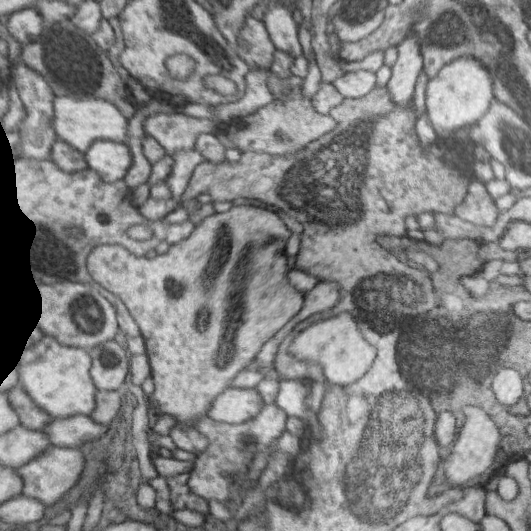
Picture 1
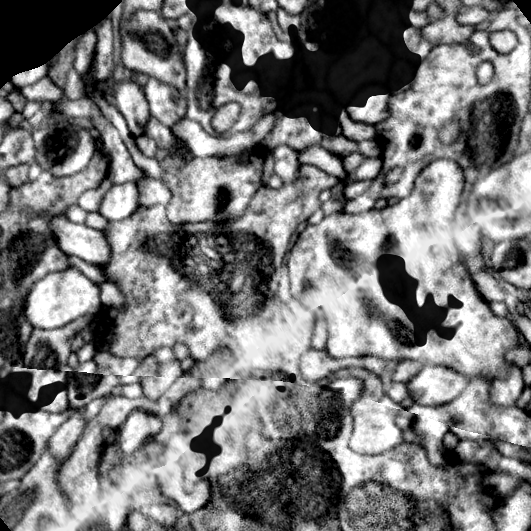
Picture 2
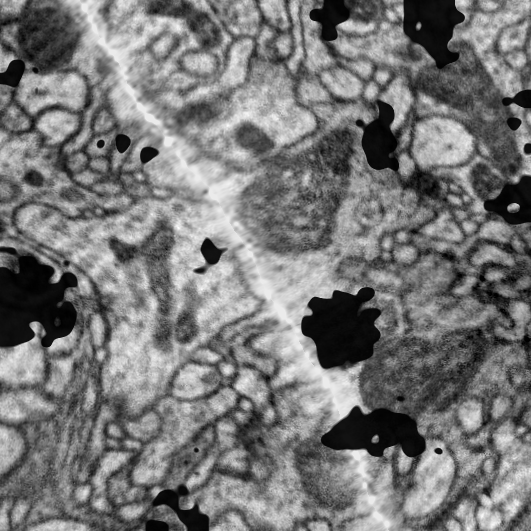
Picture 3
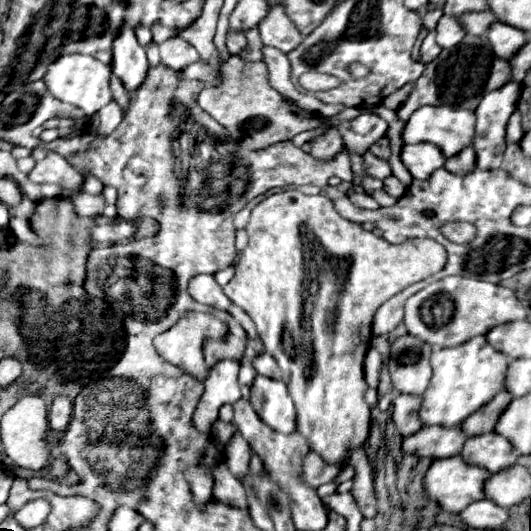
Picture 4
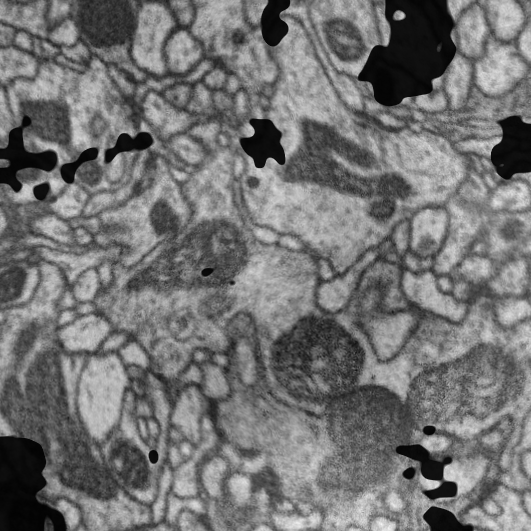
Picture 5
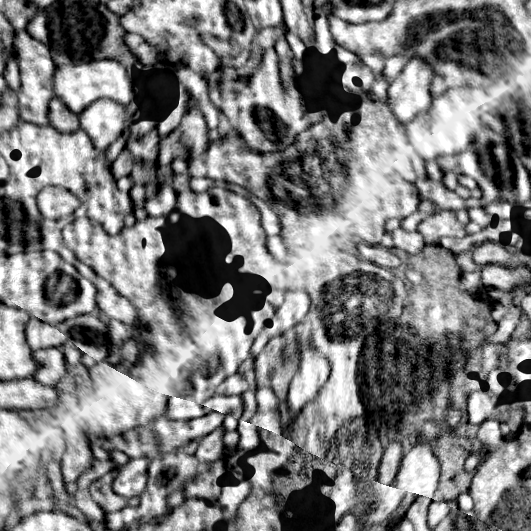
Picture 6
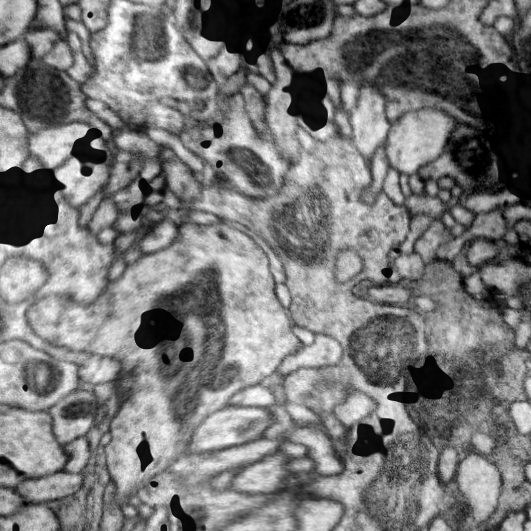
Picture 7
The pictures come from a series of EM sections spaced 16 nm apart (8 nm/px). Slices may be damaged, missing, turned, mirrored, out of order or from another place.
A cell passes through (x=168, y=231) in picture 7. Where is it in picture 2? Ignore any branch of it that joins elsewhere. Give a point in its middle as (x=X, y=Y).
(x=446, y=86)

